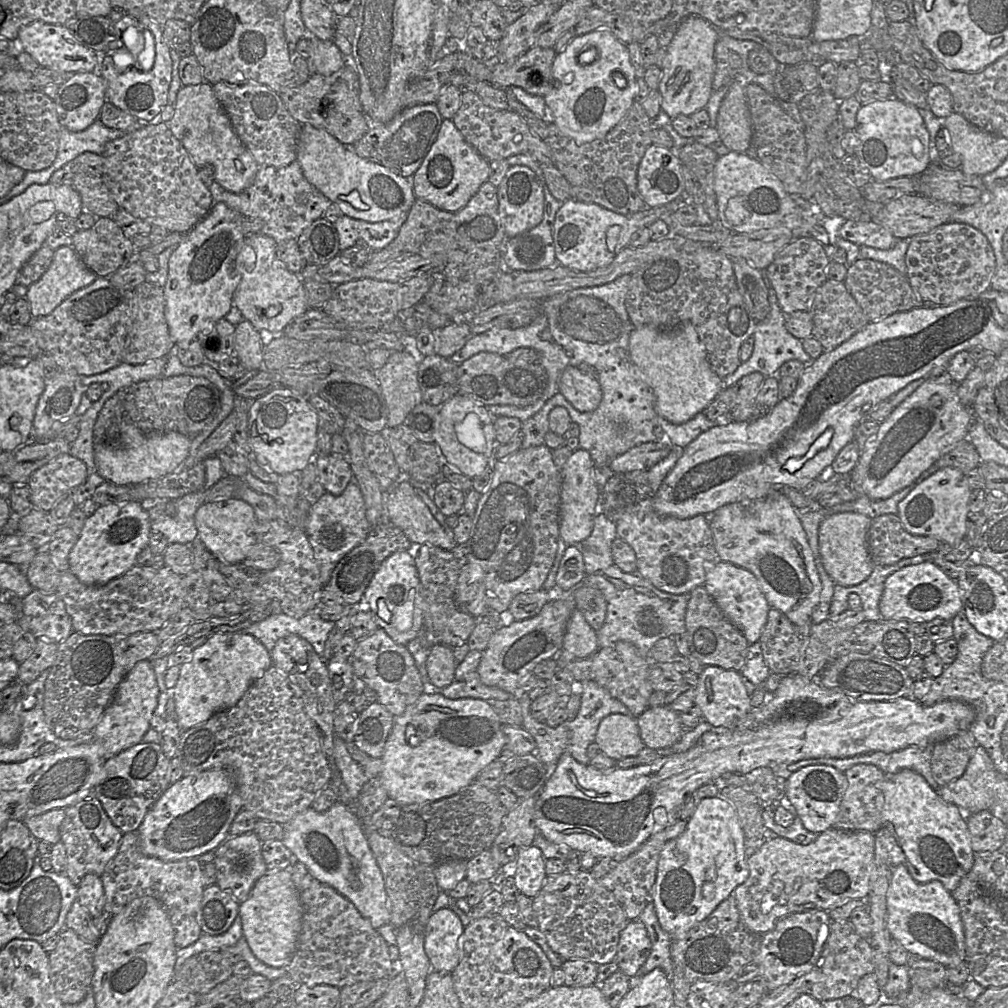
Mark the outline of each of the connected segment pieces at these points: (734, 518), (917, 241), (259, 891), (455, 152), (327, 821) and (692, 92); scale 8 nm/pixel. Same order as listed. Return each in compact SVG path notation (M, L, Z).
M773 489L760 499L723 505L709 516L710 528L720 560L752 572L769 606L802 625L812 621L822 584L800 513L780 490Z
M948 222L928 233L914 236L905 256L906 276L915 295L924 302L945 306L966 298L974 298L990 288L995 273L996 259L987 237L971 225Z
M290 869L268 871L254 884L247 899L239 905L239 917L242 920L243 936L254 956L273 968L287 967L298 945L302 925L302 905Z
M444 119L436 141L413 176L413 189L416 198L456 213L467 205L488 177L489 161L467 143L452 119Z
M337 801L324 812L309 807L282 825L285 829L283 844L309 869L314 878L352 902L374 929L390 923L384 878L368 844L363 820L352 806Z
M689 15L680 22L672 41L666 48L665 58L661 63L662 77L658 87L662 97L661 109L672 119L680 114L690 116L705 108L713 92L714 51L719 39L719 30L698 15Z

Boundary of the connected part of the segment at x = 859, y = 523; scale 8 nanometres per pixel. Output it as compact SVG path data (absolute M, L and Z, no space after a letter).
M857 512L829 515L820 524L819 551L823 566L834 583L854 586L866 580L873 571L874 563L868 550L868 531L871 519Z

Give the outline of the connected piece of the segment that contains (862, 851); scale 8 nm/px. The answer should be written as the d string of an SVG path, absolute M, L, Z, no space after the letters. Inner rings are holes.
M830 828L808 845L780 836L768 839L747 857L749 877L732 893L743 924L762 936L789 914L828 911L850 900L866 899L875 870L874 851L875 834L868 831Z

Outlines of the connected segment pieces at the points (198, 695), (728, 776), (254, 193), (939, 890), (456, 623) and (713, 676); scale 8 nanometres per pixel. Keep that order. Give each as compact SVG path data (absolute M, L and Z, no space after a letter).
M240 632L215 633L201 646L193 650L189 661L180 665L180 674L173 694L176 721L182 730L206 722L217 712L233 707L243 697L252 683L263 676L273 665L269 651L254 636Z
M759 767L748 773L728 772L718 777L715 783L721 790L725 786L740 786L753 792L762 807L762 815L766 807L773 802L780 801L786 794L787 774L783 776L783 783L775 782L775 774L771 767Z
M298 160L287 166L260 165L253 183L240 193L223 188L217 181L209 186L214 203L223 202L242 216L263 221L261 233L272 237L279 245L297 239L314 221L323 217L332 202L304 176Z
M903 864L894 866L887 890L887 928L910 955L936 961L946 968L964 964L966 957L963 922L951 892L938 881L917 883Z
M423 544L414 557L421 584L422 628L419 640L428 648L436 644L444 644L451 648L464 644L473 631L478 619L461 610L455 600L454 593L460 573L459 559L451 551L440 547Z
M713 665L705 666L698 676L694 704L700 709L702 719L717 728L733 726L752 709L751 695L746 690L740 671Z

